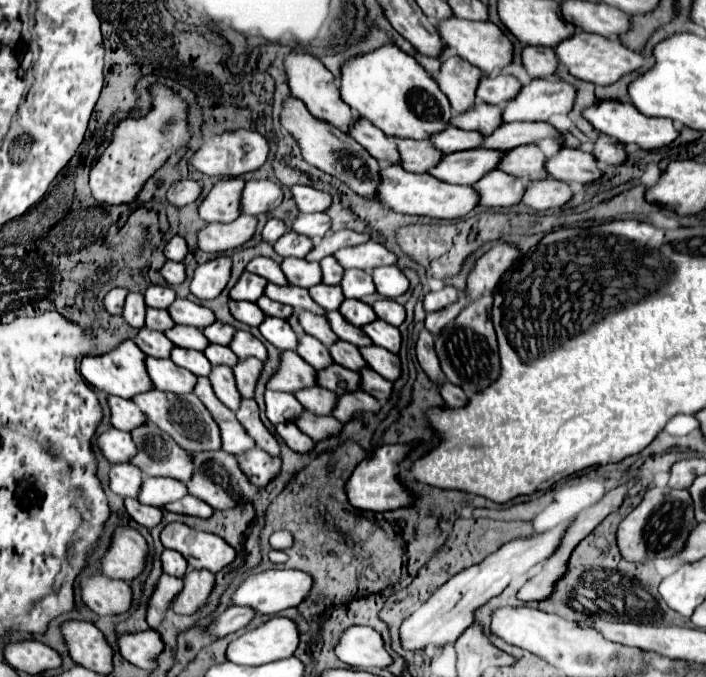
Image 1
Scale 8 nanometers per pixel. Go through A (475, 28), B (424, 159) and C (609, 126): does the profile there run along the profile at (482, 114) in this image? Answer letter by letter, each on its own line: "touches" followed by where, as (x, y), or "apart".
A: apart
B: apart
C: apart

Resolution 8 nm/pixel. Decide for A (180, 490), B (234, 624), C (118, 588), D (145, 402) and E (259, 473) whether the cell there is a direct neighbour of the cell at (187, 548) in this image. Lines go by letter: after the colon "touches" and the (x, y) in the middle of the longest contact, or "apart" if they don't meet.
A: apart
B: apart
C: apart
D: apart
E: apart

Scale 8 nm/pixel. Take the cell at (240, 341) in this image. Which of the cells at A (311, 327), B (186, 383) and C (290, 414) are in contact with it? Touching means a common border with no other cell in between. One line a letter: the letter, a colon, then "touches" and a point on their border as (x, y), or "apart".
A: apart
B: apart
C: apart

